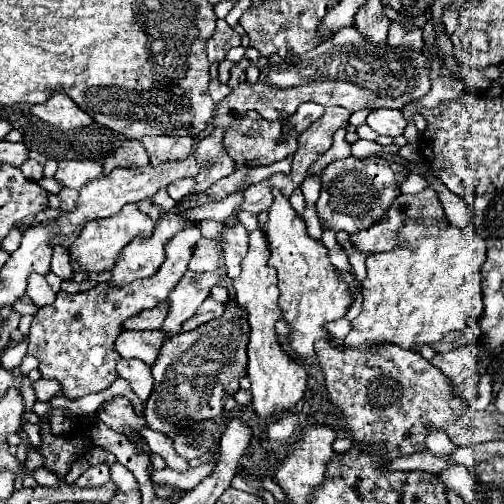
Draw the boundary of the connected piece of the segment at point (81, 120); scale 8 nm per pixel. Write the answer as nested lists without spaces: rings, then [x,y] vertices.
[[[54,94],[46,104],[32,106],[32,114],[58,128],[84,128],[92,124],[92,118],[82,112],[66,94]]]

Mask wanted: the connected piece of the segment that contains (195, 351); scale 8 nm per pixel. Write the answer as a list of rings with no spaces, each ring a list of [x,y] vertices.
[[[234,300],[224,304],[222,318],[206,322],[192,332],[180,332],[164,344],[162,354],[152,366],[154,390],[144,406],[148,426],[166,436],[174,436],[180,426],[218,418],[222,414],[224,396],[238,392],[238,380],[246,374],[246,342],[250,326],[246,312]]]

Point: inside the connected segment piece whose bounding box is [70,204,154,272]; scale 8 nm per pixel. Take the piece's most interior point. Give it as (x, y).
(97, 249)

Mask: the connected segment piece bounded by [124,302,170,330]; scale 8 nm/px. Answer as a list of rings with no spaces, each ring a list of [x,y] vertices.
[[[162,302],[152,310],[144,310],[142,314],[138,314],[134,318],[128,318],[124,326],[128,330],[158,330],[162,326],[162,322],[166,320],[168,308],[170,308],[170,304]]]

